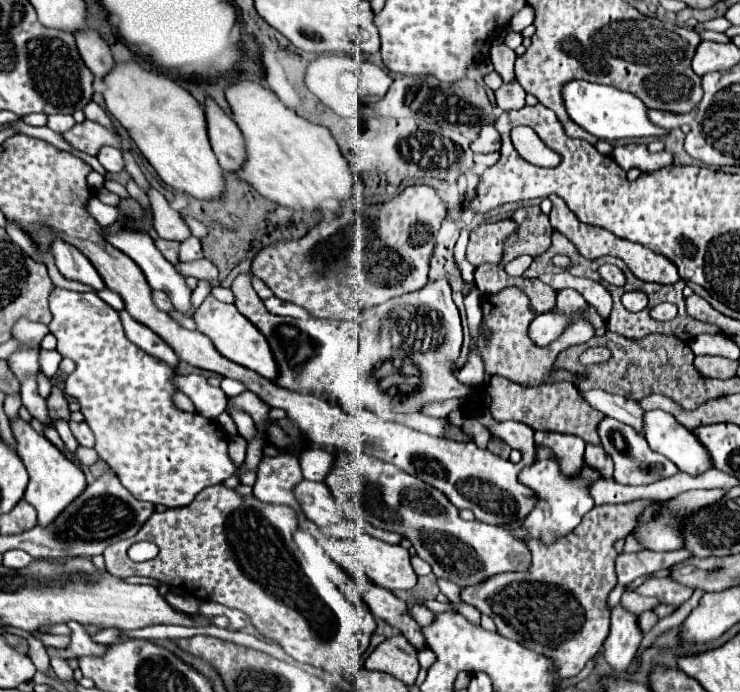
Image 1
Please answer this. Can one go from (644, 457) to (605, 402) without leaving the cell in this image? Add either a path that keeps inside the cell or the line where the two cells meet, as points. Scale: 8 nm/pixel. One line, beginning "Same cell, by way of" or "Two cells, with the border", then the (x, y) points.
Two cells, with the border (606, 416), (613, 419), (617, 419), (617, 421), (622, 421), (623, 423), (626, 423), (627, 425), (634, 427), (637, 433), (643, 434)

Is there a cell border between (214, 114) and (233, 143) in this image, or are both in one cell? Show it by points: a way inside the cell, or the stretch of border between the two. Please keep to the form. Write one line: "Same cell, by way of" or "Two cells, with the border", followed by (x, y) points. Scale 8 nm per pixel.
Same cell, by way of (228, 127)

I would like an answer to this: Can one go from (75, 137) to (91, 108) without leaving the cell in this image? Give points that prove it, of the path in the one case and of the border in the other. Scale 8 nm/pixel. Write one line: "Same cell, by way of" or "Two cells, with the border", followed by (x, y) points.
Two cells, with the border (86, 118), (91, 121), (99, 122), (103, 127), (109, 128), (112, 132), (116, 132)

